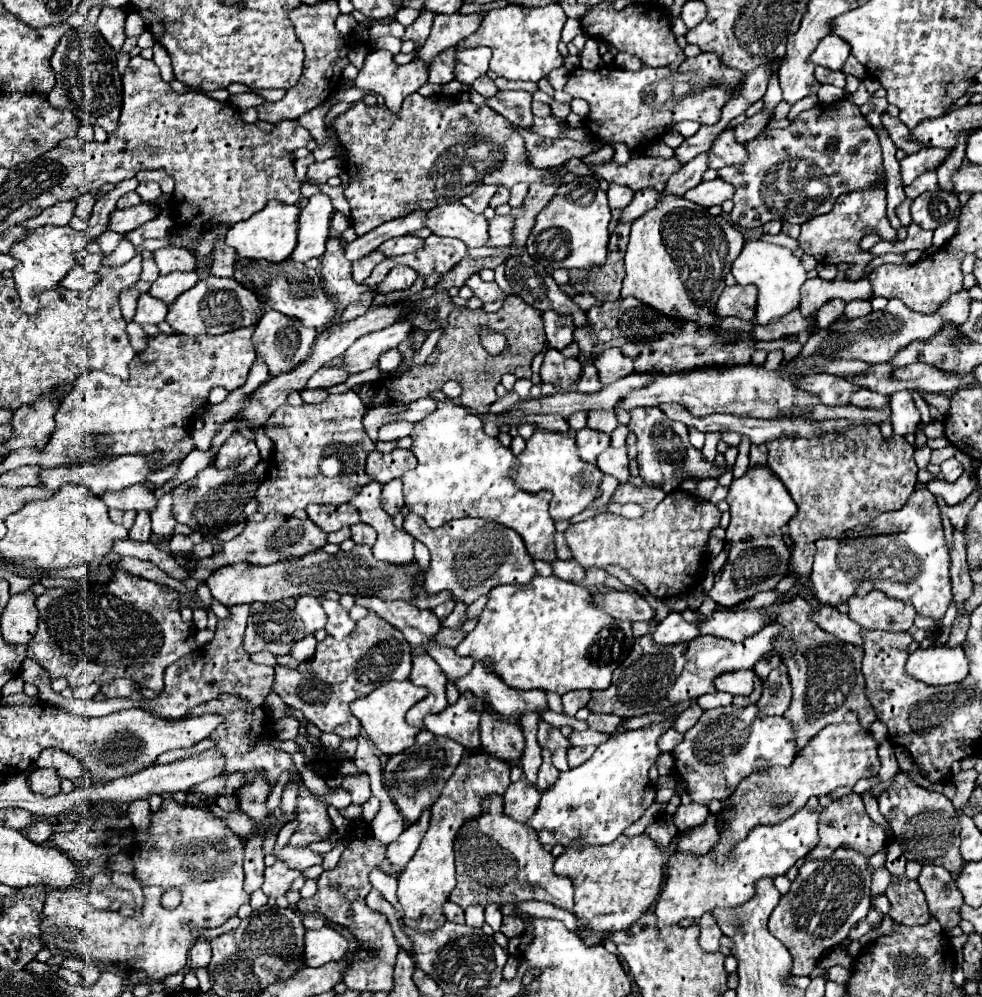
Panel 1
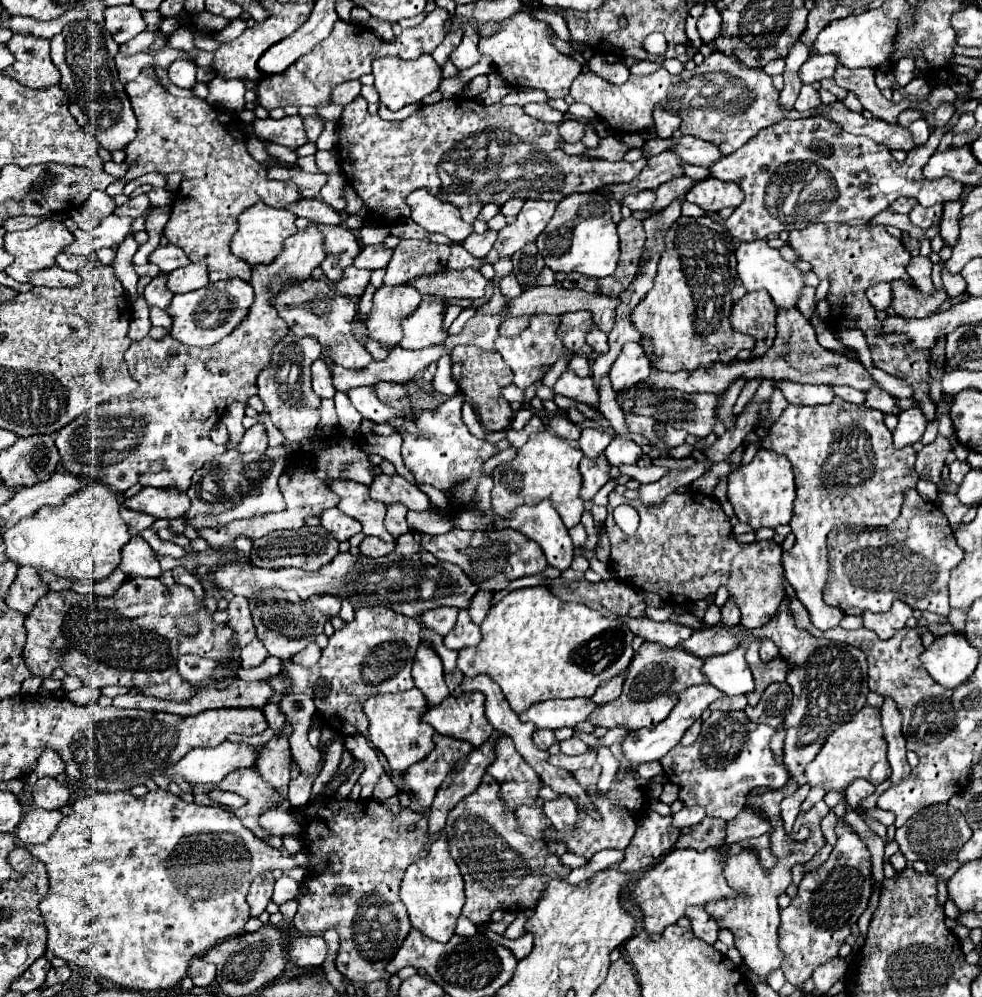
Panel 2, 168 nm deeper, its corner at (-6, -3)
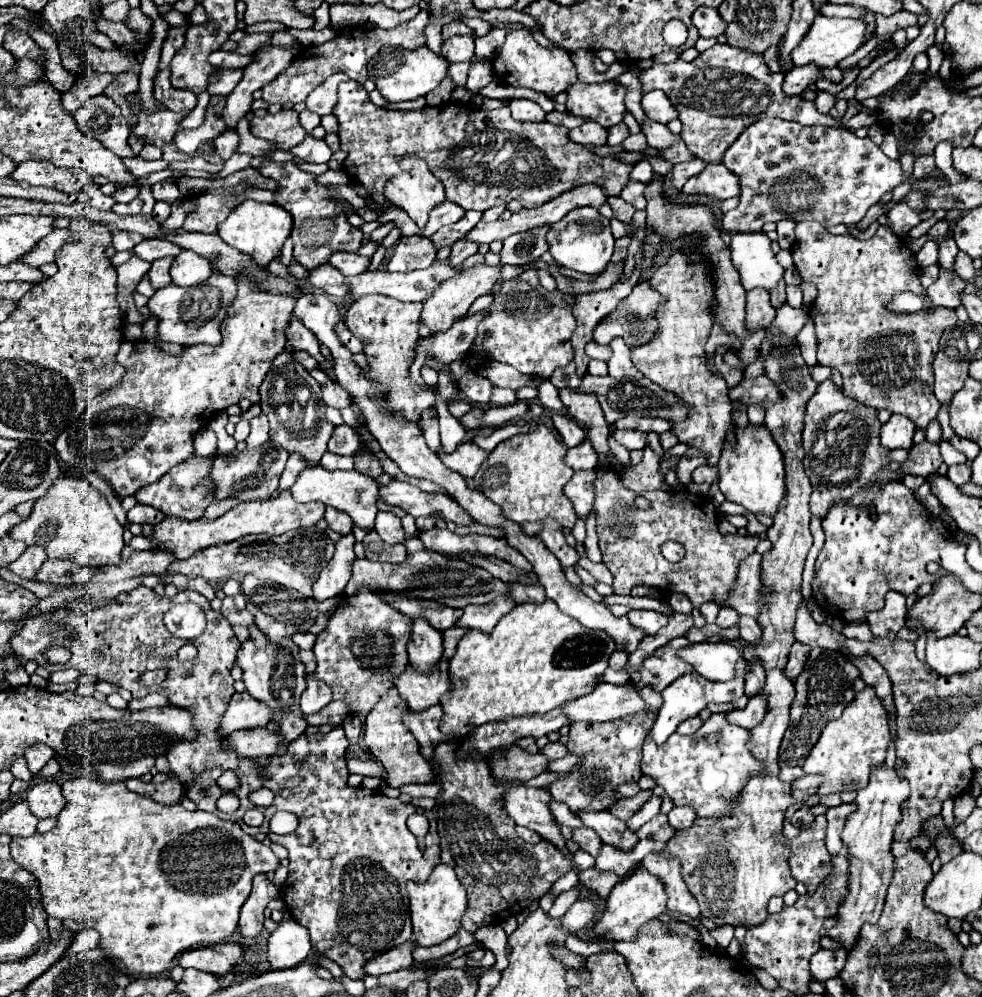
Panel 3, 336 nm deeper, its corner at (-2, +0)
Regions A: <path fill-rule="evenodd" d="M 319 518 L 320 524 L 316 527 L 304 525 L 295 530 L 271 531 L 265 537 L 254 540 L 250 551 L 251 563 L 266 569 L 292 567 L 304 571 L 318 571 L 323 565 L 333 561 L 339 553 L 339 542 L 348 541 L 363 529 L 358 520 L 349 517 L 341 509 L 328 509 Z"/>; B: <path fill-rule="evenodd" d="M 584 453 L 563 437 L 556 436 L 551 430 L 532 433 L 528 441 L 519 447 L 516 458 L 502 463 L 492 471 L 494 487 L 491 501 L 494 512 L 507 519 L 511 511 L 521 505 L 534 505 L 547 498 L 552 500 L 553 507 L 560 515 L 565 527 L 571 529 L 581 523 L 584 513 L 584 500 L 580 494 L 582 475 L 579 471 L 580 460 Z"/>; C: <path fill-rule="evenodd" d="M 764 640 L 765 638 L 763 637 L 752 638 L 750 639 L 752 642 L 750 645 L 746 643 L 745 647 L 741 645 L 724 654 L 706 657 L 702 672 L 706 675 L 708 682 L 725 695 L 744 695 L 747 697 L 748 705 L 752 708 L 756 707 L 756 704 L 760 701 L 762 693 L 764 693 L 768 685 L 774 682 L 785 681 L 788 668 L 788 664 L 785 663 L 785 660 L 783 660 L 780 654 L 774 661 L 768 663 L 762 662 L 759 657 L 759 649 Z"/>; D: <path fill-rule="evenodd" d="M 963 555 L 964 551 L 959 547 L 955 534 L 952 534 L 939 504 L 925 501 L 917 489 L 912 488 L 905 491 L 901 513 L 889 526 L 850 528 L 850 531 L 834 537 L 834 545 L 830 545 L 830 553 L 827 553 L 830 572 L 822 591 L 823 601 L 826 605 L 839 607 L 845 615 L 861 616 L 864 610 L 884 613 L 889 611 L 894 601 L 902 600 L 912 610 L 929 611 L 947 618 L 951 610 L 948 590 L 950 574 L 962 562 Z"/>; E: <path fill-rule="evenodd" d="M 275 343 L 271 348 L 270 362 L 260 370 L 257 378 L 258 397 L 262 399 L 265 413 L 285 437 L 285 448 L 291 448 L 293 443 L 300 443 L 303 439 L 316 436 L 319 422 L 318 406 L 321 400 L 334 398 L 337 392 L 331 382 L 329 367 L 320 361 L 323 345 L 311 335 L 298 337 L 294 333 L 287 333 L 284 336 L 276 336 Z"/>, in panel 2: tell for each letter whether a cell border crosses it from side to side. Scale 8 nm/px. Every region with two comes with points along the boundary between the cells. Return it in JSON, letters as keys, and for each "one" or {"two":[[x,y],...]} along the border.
{"A":{"two":[[320,523],[329,533],[338,542]]},"B":"one","C":{"two":[[745,647],[744,657],[754,681],[754,688],[744,695]]},"D":"one","E":{"two":[[318,360],[316,359],[310,366],[310,383],[311,389],[320,400]]}}

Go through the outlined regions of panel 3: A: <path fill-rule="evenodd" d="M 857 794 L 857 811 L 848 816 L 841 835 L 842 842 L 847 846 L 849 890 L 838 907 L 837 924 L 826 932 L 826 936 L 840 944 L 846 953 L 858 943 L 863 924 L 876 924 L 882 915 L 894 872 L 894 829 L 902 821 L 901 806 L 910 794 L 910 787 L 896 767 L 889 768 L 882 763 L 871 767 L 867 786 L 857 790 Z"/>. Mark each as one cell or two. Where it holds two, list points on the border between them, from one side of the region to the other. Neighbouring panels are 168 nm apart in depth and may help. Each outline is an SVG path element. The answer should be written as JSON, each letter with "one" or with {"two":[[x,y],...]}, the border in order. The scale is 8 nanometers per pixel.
{"A":"one"}

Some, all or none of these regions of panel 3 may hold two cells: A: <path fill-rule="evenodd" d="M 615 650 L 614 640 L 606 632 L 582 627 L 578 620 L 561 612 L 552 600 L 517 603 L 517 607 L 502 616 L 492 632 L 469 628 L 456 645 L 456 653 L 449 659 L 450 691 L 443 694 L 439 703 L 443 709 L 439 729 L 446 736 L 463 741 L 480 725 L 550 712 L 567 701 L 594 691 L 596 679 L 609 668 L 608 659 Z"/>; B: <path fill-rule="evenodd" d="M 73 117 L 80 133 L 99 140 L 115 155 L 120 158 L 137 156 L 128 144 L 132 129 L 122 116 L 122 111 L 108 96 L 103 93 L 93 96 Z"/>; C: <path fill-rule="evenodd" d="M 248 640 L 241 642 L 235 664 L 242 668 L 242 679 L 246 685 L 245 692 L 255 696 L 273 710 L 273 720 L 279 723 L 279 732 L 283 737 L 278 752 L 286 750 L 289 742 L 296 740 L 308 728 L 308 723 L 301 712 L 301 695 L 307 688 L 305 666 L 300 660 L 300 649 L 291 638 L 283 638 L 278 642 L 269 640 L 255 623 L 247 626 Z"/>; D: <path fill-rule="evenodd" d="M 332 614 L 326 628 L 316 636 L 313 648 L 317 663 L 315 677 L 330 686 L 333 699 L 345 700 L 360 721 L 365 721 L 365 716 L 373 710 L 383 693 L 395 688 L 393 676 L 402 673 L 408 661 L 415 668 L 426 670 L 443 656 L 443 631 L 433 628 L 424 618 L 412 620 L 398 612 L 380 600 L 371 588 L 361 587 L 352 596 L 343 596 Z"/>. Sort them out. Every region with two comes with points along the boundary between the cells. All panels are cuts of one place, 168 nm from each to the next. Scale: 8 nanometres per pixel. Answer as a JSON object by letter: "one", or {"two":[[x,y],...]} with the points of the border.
{"A":"one","B":"one","C":"one","D":{"two":[[413,620],[406,643],[406,652],[409,660]]}}

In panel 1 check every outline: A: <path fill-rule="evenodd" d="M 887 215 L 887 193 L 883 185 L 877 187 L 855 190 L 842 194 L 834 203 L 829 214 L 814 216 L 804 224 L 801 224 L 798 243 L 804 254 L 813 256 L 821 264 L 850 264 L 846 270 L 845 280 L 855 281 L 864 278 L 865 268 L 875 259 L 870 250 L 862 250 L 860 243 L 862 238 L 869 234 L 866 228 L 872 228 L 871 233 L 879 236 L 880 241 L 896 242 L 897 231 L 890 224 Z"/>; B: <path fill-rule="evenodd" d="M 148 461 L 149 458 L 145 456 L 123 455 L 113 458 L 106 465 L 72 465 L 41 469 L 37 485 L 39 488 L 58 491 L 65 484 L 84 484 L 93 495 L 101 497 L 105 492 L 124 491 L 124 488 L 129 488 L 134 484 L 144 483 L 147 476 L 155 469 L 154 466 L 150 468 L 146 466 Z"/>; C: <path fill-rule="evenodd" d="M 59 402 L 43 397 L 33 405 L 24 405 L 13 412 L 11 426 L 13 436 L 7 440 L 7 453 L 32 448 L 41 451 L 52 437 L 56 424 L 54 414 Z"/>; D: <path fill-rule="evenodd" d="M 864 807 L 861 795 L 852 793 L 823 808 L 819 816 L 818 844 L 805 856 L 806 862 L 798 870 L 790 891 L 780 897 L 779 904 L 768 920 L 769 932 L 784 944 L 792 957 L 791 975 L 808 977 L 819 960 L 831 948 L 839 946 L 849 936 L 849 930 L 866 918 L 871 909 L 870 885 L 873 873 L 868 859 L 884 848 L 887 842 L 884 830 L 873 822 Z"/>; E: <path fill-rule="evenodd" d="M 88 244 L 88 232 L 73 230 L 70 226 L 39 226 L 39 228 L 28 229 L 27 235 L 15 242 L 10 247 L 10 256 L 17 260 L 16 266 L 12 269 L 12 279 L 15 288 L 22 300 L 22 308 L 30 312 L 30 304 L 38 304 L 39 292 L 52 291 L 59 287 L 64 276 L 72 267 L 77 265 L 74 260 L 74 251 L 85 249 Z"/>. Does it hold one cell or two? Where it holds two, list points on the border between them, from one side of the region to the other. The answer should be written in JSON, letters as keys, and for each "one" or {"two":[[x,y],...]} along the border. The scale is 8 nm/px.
{"A":"one","B":"one","C":"one","D":{"two":[[868,858],[860,851],[846,846],[839,846],[824,858],[806,860]]},"E":"one"}

